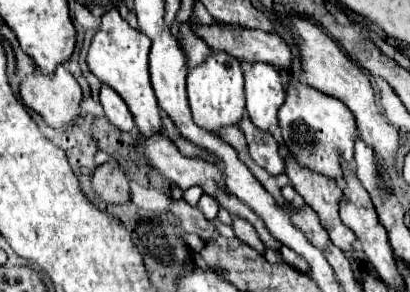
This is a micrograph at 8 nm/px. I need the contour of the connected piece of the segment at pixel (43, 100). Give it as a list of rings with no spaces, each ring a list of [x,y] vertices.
[[[58,65],[54,75],[42,75],[40,71],[34,71],[32,75],[28,75],[22,83],[20,83],[20,97],[22,101],[34,109],[36,113],[40,113],[44,117],[44,121],[56,129],[64,129],[68,123],[74,123],[78,113],[80,113],[80,99],[82,99],[82,91],[78,81],[62,67]]]

